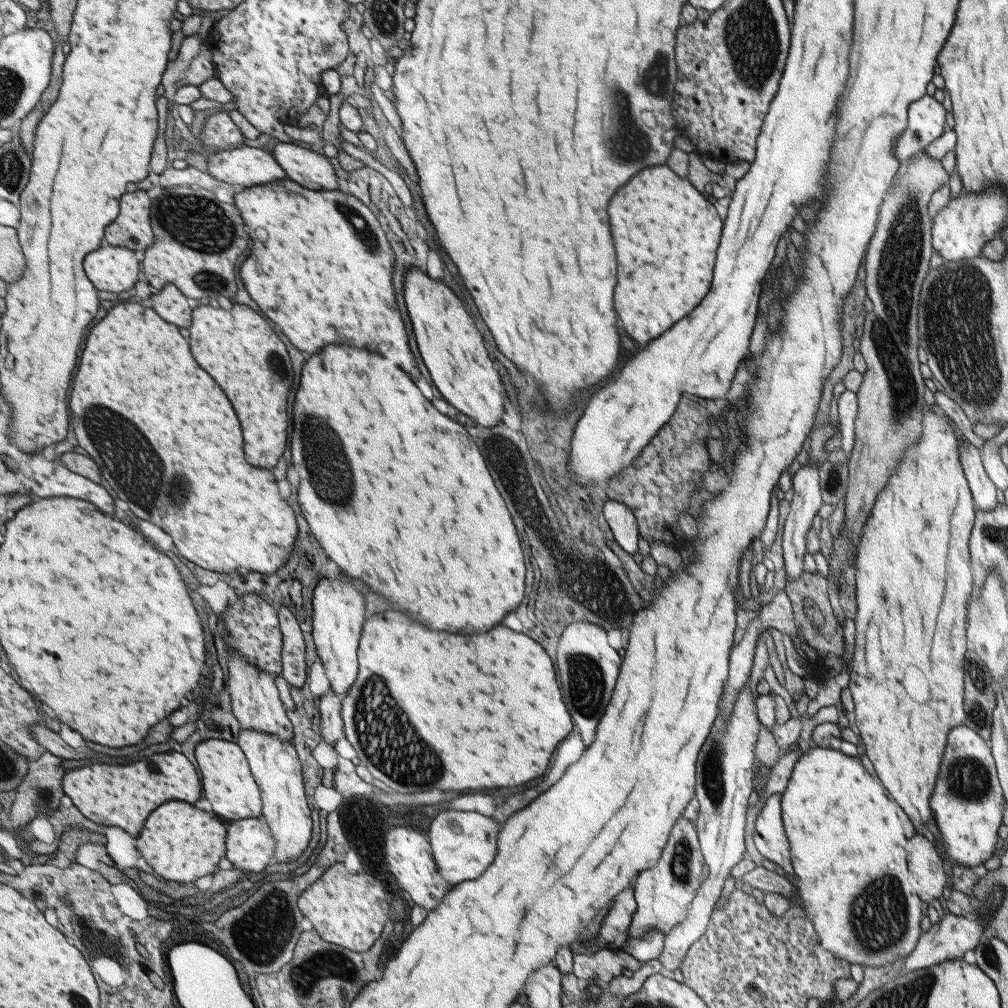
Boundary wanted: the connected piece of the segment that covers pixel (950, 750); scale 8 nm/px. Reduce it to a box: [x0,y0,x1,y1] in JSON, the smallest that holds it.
[929,725,1005,866]

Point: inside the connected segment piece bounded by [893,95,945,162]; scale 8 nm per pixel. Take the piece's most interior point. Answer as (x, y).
(926, 118)

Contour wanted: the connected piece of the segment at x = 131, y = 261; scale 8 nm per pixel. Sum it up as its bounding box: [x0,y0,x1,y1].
[85,245,139,298]

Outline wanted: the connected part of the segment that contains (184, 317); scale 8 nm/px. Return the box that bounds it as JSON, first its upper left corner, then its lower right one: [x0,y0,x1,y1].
[151,285,194,328]

